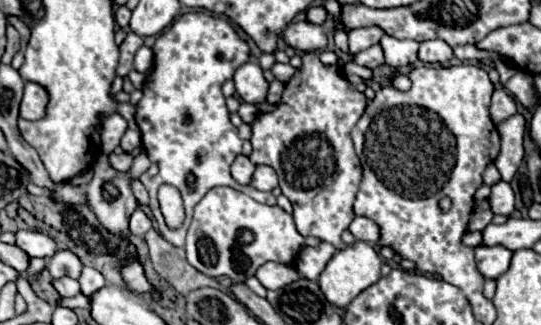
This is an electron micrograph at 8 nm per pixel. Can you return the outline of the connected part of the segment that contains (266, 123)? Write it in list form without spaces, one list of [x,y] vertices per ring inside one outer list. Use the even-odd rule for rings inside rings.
[[[315,52],[303,54],[301,60],[303,64],[297,68],[295,76],[285,82],[281,100],[275,104],[275,110],[261,112],[251,124],[253,152],[249,158],[253,164],[271,166],[277,172],[279,186],[293,204],[293,218],[301,236],[315,236],[333,244],[337,250],[343,250],[345,244],[341,242],[341,232],[347,230],[355,218],[353,200],[361,182],[361,164],[353,150],[351,130],[365,110],[367,98],[363,92],[355,90],[347,78],[343,78],[339,66],[325,66]]]

